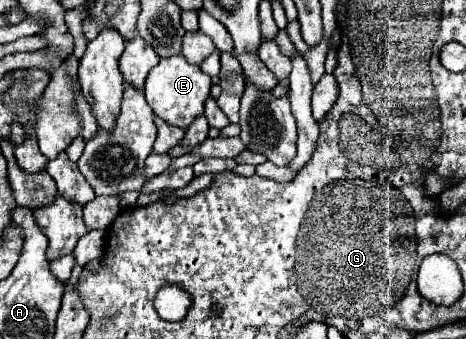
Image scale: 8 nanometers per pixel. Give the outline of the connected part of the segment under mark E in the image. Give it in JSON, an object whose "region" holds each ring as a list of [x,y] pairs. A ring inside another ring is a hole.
{"region":[[[174,55],[160,59],[160,63],[148,73],[144,95],[148,105],[160,119],[164,119],[170,125],[188,129],[188,125],[196,117],[204,115],[204,101],[210,95],[210,87],[210,77],[198,65],[190,65],[184,55]]]}

